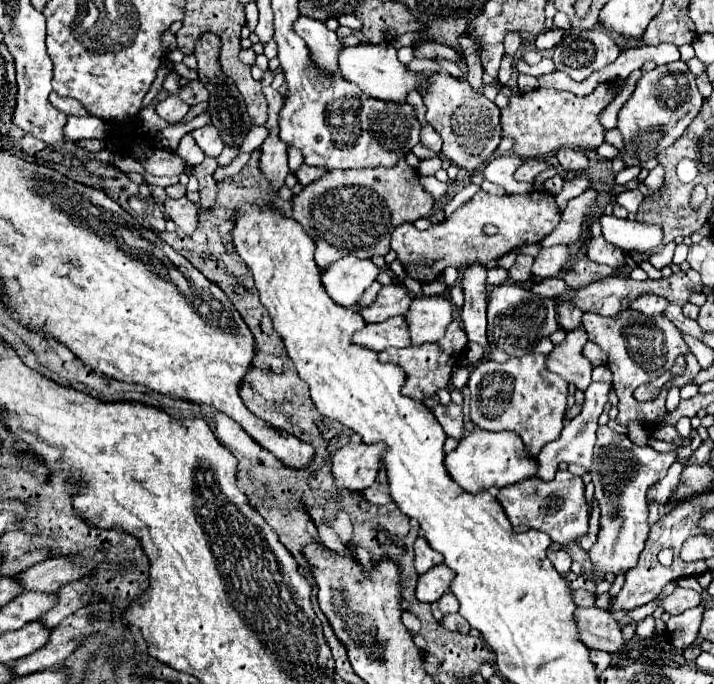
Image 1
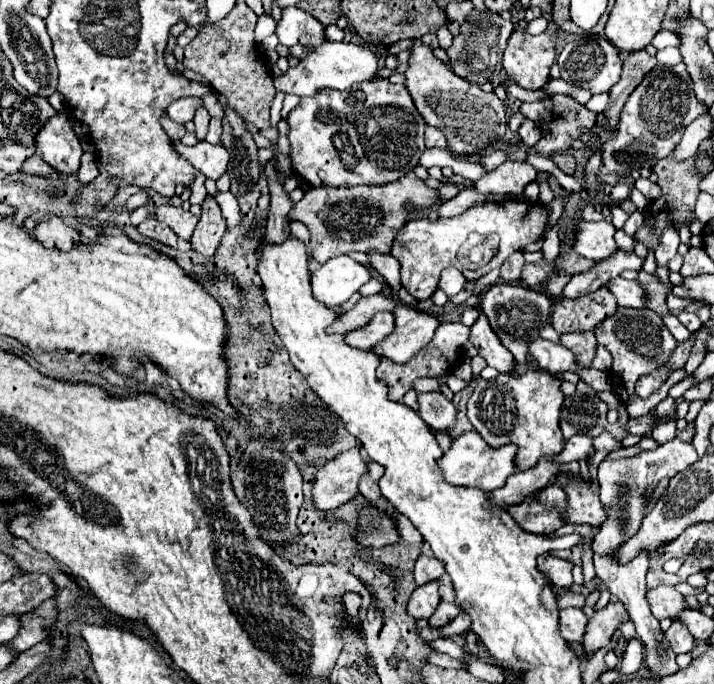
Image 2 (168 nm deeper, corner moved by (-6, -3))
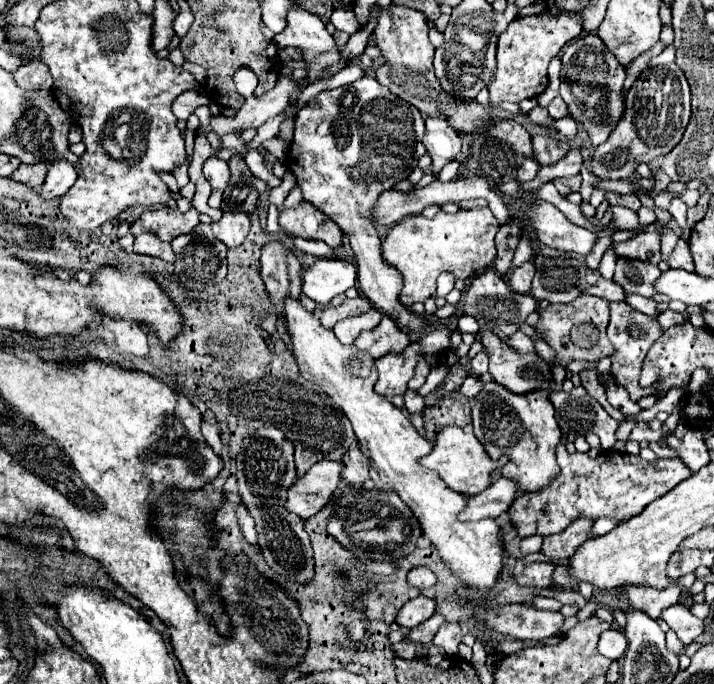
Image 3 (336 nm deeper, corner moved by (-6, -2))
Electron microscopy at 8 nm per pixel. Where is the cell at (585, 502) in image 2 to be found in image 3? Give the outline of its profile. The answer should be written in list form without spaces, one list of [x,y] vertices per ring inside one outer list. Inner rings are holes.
[[[558,444],[558,466],[560,474],[538,492],[522,492],[514,502],[510,512],[512,522],[518,528],[518,536],[550,536],[566,530],[578,518],[612,518],[618,524],[640,514],[650,502],[670,492],[680,480],[688,478],[692,472],[674,460],[642,460],[640,456],[632,456],[628,452],[606,450],[598,458],[590,458],[588,454],[568,454],[566,446]]]

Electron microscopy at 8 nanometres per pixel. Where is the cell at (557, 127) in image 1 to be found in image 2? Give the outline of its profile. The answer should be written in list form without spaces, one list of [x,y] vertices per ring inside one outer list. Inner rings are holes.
[[[552,95],[552,97],[546,97],[542,101],[536,101],[536,103],[522,103],[520,113],[524,117],[532,119],[540,127],[542,139],[534,145],[534,151],[542,153],[542,155],[554,155],[556,151],[570,149],[572,139],[580,137],[580,129],[582,127],[592,129],[592,125],[596,123],[596,113],[588,111],[580,103],[576,103],[576,101],[572,101],[570,97],[564,97],[564,95]]]

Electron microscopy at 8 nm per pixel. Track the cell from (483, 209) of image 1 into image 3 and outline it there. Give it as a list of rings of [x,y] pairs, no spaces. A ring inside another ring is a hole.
[[[490,208],[460,210],[456,214],[446,214],[444,210],[440,210],[430,220],[424,216],[410,216],[408,220],[400,220],[400,224],[396,224],[394,228],[388,230],[384,244],[382,244],[384,260],[388,264],[392,264],[394,268],[398,268],[404,276],[404,288],[400,292],[400,302],[404,306],[410,306],[414,302],[424,302],[426,298],[430,298],[436,292],[436,278],[444,270],[454,272],[462,280],[472,280],[476,274],[480,274],[478,270],[486,270],[488,266],[492,266],[492,262],[496,258],[494,236],[496,236],[498,228],[500,228],[500,222],[494,218]]]

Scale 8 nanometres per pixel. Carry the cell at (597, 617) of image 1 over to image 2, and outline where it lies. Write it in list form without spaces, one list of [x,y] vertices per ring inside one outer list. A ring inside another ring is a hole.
[[[568,607],[568,609],[560,611],[560,635],[566,641],[580,643],[582,635],[584,635],[584,629],[586,629],[586,623],[588,623],[588,619],[582,613],[582,609]]]

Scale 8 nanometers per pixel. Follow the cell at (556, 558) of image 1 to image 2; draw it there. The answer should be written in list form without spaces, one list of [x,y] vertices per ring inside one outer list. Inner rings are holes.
[[[540,555],[538,557],[538,569],[552,581],[554,587],[570,587],[572,585],[572,563],[552,557],[552,555]]]

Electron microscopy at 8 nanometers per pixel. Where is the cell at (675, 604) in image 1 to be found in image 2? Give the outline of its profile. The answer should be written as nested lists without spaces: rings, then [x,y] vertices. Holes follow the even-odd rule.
[[[654,587],[646,591],[646,599],[650,603],[650,609],[656,619],[676,619],[678,613],[682,613],[684,607],[684,597],[678,593],[674,587]]]

